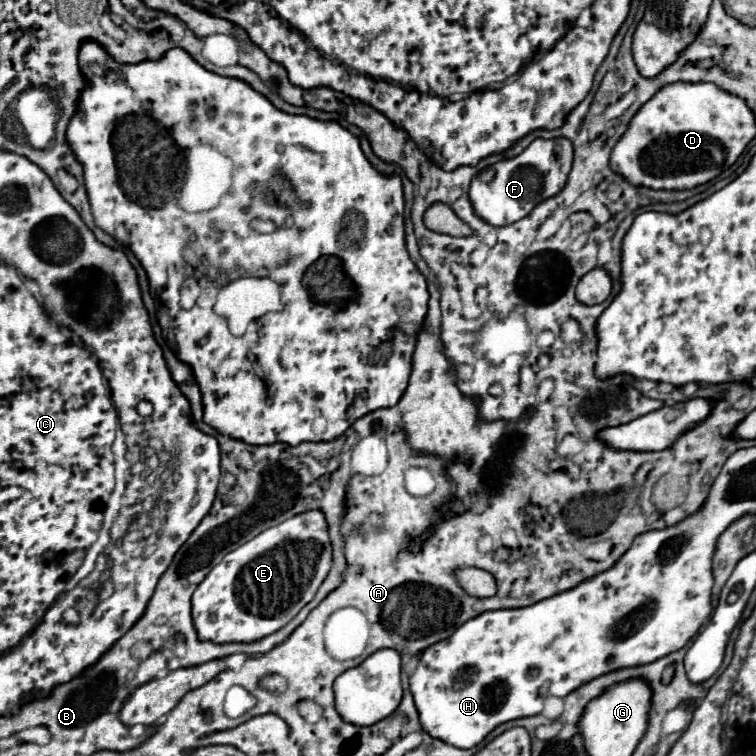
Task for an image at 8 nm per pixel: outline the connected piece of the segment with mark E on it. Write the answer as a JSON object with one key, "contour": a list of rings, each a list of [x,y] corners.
{"contour":[[[308,510],[272,526],[228,552],[192,594],[192,622],[200,640],[256,642],[286,626],[316,594],[332,564],[322,512]]]}

